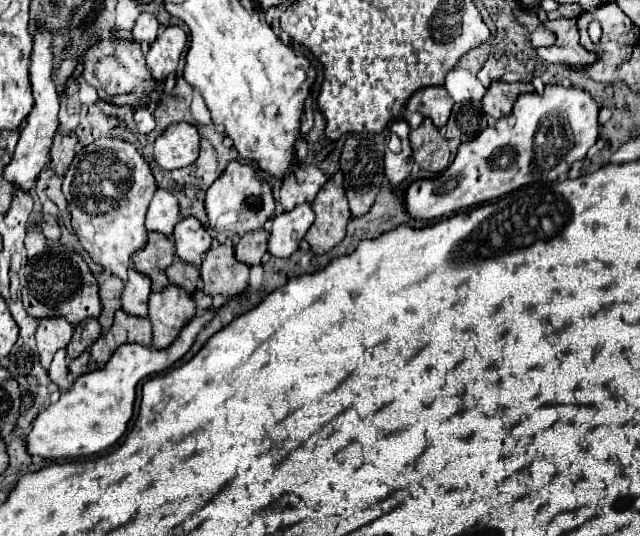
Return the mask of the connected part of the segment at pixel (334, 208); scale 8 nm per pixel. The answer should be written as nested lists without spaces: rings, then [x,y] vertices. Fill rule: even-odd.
[[[340,171],[320,189],[312,203],[312,209],[316,213],[316,221],[306,233],[306,241],[316,255],[322,255],[344,239],[346,223],[350,219]]]

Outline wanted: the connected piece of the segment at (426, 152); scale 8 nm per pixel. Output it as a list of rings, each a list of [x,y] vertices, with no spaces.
[[[424,119],[422,125],[410,133],[410,147],[414,161],[422,171],[442,173],[450,165],[448,141],[430,119]]]

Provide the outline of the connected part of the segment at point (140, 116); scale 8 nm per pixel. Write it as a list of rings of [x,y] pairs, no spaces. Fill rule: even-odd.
[[[138,107],[138,109],[134,111],[134,121],[136,121],[136,125],[138,125],[138,131],[144,133],[144,135],[150,133],[150,131],[156,127],[156,121],[154,121],[150,109],[146,109],[146,107]]]

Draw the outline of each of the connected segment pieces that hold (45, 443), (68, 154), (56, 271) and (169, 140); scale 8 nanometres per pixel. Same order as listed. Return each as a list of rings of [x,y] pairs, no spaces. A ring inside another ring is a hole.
[[[208,311],[202,317],[194,317],[180,333],[180,337],[168,349],[144,347],[138,343],[120,345],[110,361],[96,371],[84,373],[76,383],[60,395],[60,399],[38,413],[32,423],[32,431],[26,437],[26,449],[30,455],[40,455],[44,459],[62,459],[62,457],[88,457],[100,453],[114,445],[126,431],[128,421],[134,411],[136,385],[142,377],[166,371],[178,359],[182,359],[194,343],[198,331],[214,317],[214,311]]]
[[[56,133],[54,137],[54,145],[52,145],[52,151],[50,151],[50,157],[52,157],[52,169],[54,173],[62,175],[66,171],[66,167],[72,163],[74,159],[74,147],[78,143],[78,137],[74,133]]]
[[[62,247],[48,249],[26,263],[26,287],[22,289],[24,309],[36,319],[66,317],[72,325],[78,325],[88,317],[96,319],[102,313],[102,303],[98,297],[98,283],[94,279],[96,277],[80,253],[66,253]]]
[[[172,123],[154,143],[154,159],[162,169],[180,169],[196,161],[200,153],[198,129],[192,123]]]

